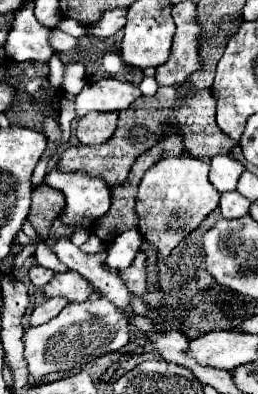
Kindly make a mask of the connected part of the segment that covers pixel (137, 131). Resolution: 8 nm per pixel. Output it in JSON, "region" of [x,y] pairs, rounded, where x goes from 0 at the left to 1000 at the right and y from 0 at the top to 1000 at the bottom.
{"region":[[[620,221],[589,246],[535,246],[496,277],[457,282],[457,322],[442,343],[388,363],[388,368],[271,368],[240,383],[217,429],[264,439],[326,434],[349,449],[388,449],[411,459],[419,480],[434,485],[465,464],[488,459],[504,424],[550,383],[574,383],[612,353],[628,353],[636,312],[674,312],[698,322],[713,343],[713,378],[783,404],[822,404],[829,393],[876,393],[915,368],[891,348],[876,348],[829,302],[837,261],[814,231],[736,231],[721,221]]]}

